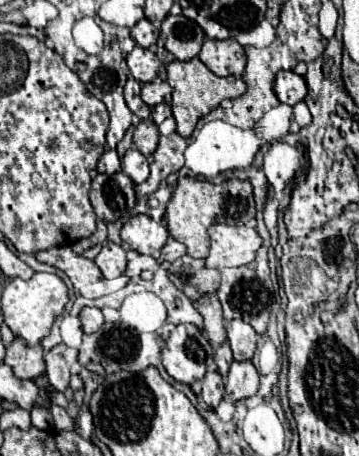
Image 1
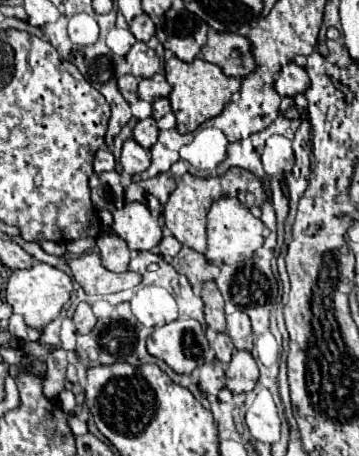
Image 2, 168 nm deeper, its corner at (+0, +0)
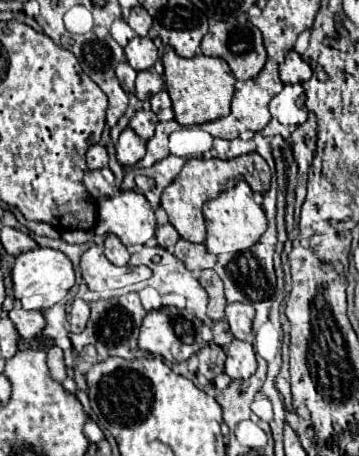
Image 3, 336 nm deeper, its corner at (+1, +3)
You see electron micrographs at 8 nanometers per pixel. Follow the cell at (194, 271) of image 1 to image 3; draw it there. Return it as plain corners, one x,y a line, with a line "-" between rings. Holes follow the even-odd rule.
179,238
175,244
175,252
173,252
179,260
183,260
183,264
191,270
191,272
199,272
203,268
213,268
217,262
217,256
207,252
205,244
193,244
189,240

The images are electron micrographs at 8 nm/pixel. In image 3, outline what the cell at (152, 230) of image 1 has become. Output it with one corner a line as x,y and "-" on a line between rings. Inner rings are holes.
121,190
97,200
95,234
117,234
129,248
143,246
157,230
155,214
147,198
133,190

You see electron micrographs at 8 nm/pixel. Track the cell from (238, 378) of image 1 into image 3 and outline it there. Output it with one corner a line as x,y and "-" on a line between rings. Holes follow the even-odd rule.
233,340
227,350
225,374
237,380
237,378
249,378
255,370
257,370
257,362
255,362
253,346
243,340

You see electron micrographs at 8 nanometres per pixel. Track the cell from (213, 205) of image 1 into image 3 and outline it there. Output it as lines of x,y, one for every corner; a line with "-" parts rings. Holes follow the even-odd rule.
257,152
243,154
243,156
237,156
231,160
221,160
221,158
209,158
209,160
191,158
191,160
187,160
183,170
179,172
179,176
161,194
161,206
165,208
169,222
175,226
179,236
189,240
189,242
203,242
205,234
207,234
205,220
201,214
203,204
211,198
217,198
221,192
231,190
239,178
249,182
253,192
265,194
269,190
271,172
269,172
267,162

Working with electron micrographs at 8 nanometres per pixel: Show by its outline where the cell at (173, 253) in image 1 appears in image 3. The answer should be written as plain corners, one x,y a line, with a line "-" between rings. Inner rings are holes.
165,224
165,226
159,226
159,228
157,228
155,238
157,238
157,242
159,242
161,248
173,252
173,246
175,246
175,242
179,240
179,234
177,234
177,230
175,230
171,224

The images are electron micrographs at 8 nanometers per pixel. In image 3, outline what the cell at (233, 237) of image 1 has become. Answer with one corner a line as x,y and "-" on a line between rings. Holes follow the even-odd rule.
239,180
231,190
223,192
219,198
205,202
203,216
207,222
205,246
211,254
221,252
241,252
251,248
267,228
267,218
263,208
253,200
253,192
245,180

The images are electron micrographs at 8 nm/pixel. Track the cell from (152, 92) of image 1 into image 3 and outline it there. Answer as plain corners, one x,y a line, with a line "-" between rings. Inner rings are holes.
143,70
137,74
137,80
135,80
135,96
139,100
149,100
153,94
157,94
163,86
163,80
161,75
153,70

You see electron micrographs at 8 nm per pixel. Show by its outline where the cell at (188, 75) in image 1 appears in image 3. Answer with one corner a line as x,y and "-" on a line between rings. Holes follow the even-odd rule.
167,48
163,54
167,92
171,90
175,120
183,126
203,124
217,118
223,118
231,110
231,98
235,92
235,76
231,68
221,58
207,58
203,54
193,58
181,58
173,48

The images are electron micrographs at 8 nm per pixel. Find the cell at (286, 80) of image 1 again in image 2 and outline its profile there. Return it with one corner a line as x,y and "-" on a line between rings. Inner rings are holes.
294,61
282,67
278,79
276,79
276,91
280,97
294,97
304,93
310,87
310,77
302,67
298,67

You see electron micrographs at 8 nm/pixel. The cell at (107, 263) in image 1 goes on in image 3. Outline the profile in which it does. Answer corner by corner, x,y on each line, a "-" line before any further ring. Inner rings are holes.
109,234
103,242
105,248
105,256
115,264
115,266
127,266
131,254
127,252
127,248
121,244
121,240
115,234

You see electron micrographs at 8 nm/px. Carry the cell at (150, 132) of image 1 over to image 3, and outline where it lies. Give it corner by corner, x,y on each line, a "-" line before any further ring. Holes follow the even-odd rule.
145,108
145,110
135,112
135,116
131,118
129,126
135,130
135,134
137,134
137,136
141,136
143,140
149,140
149,138
153,136
153,132
155,132
157,122
159,122
159,120
157,120
157,116
155,116
149,108

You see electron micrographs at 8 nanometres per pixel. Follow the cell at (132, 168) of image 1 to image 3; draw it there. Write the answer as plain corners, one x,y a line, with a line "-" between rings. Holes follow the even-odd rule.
125,128
117,140
117,160
123,166
133,166
145,156
145,140
141,140
131,128

